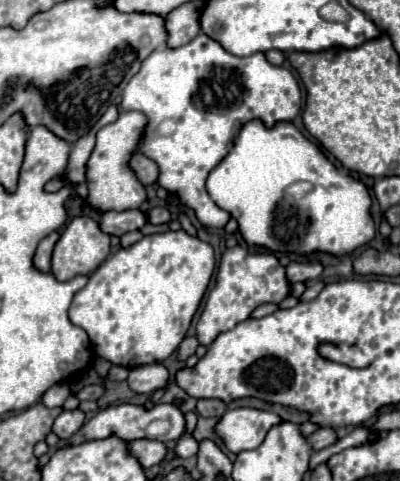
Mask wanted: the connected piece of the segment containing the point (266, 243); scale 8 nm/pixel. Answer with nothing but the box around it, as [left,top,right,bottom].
[206,119,376,255]

